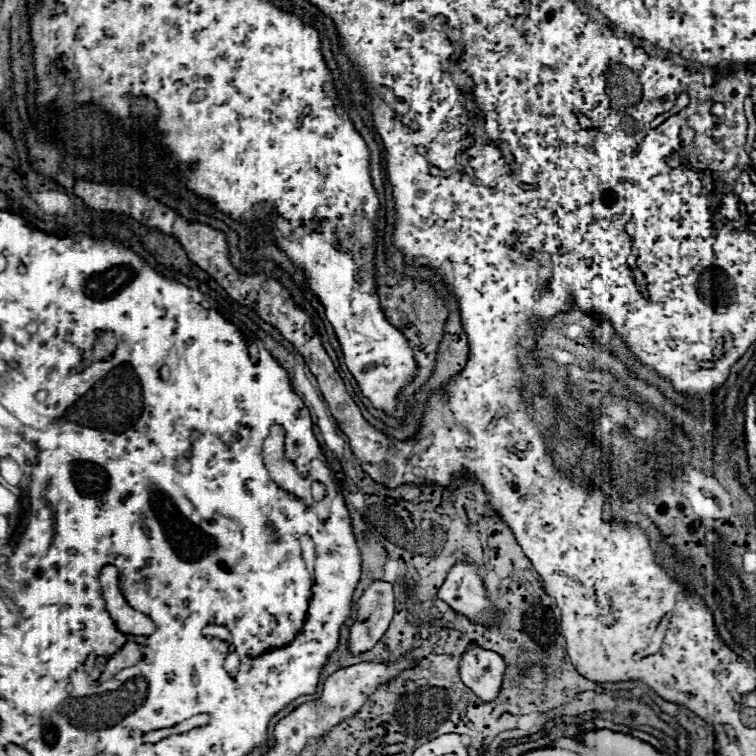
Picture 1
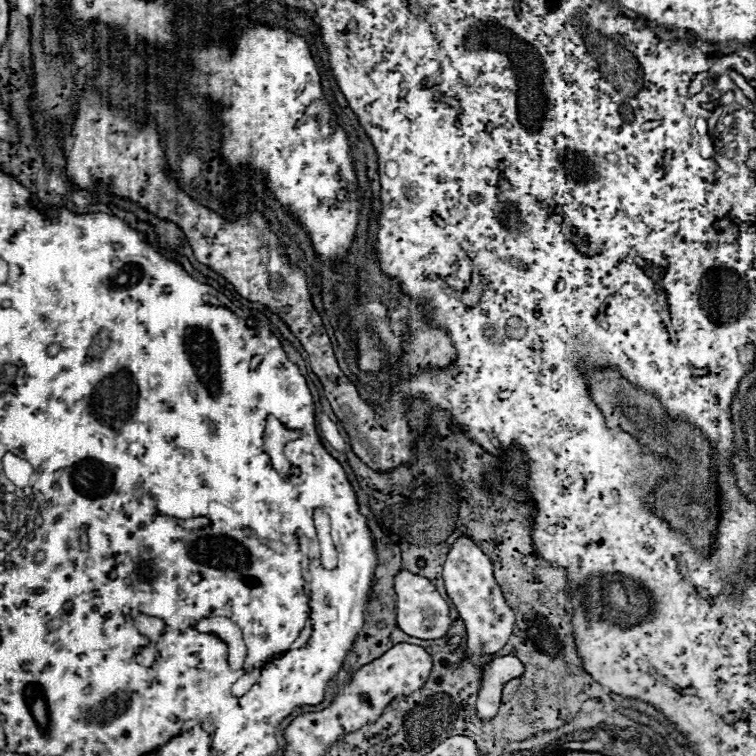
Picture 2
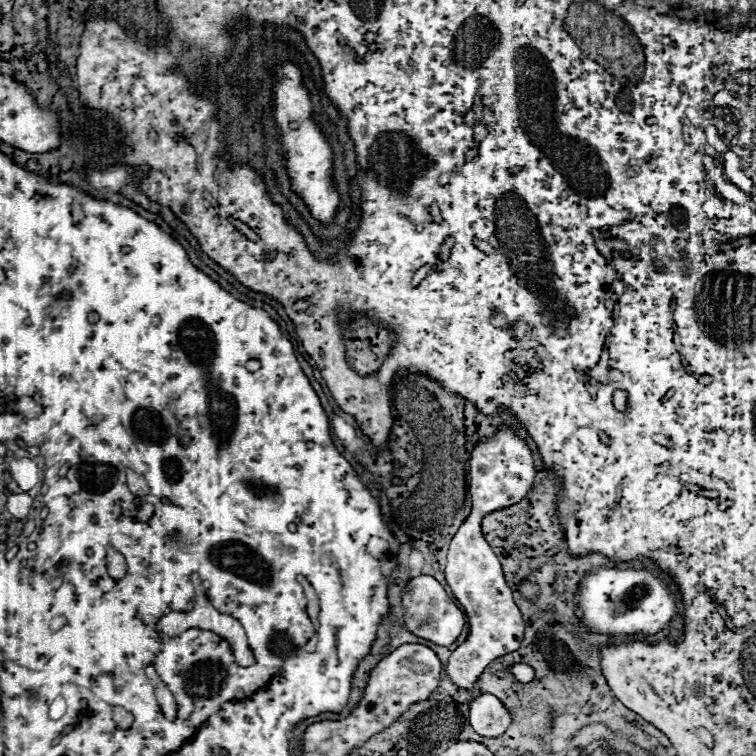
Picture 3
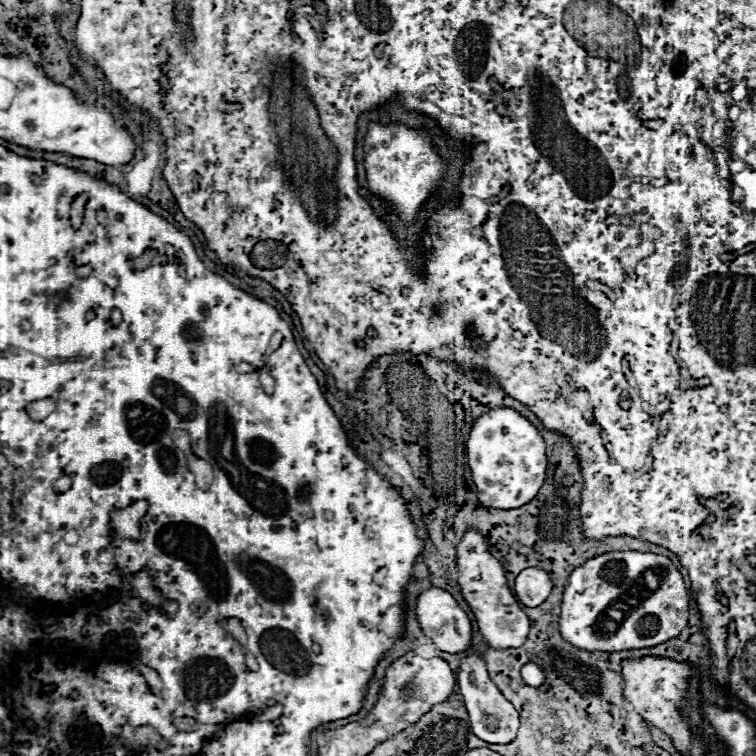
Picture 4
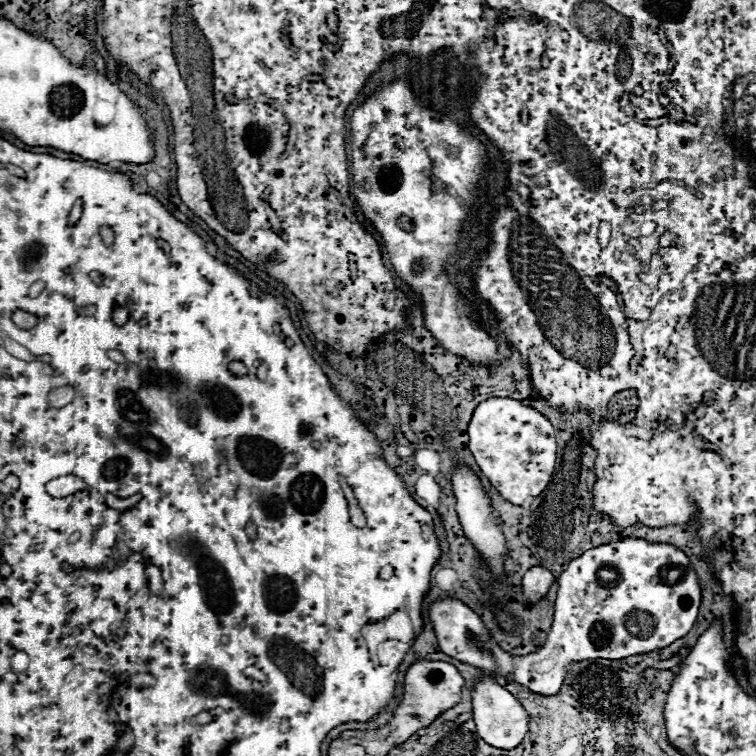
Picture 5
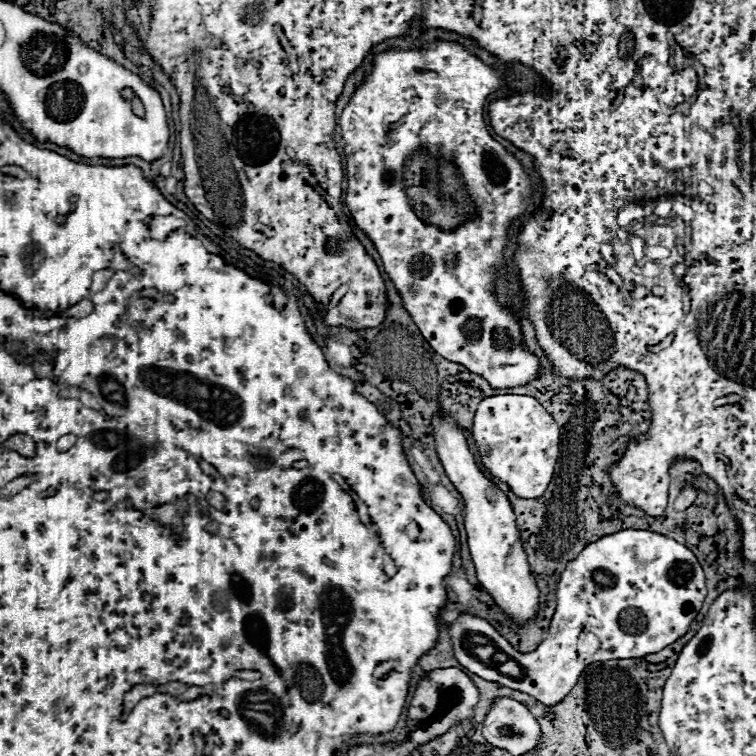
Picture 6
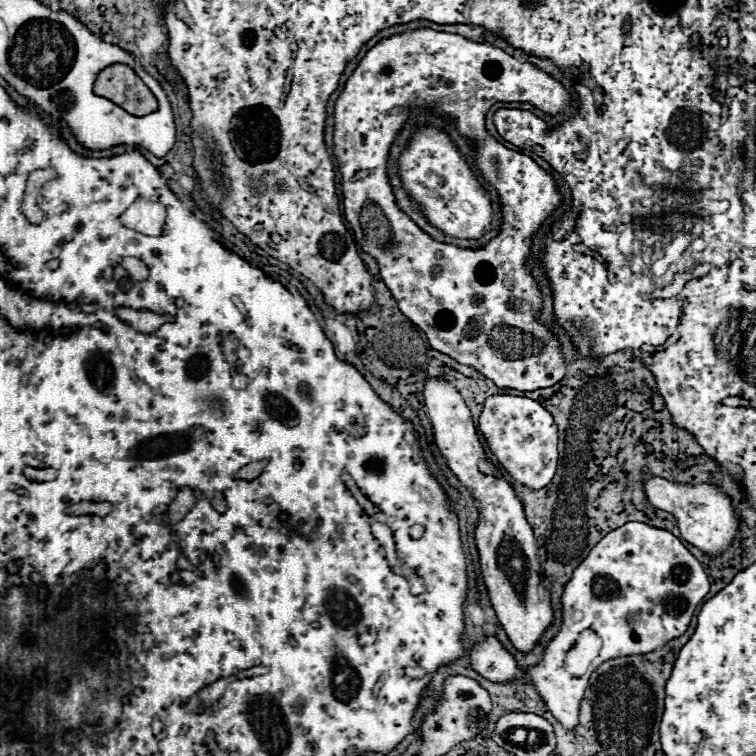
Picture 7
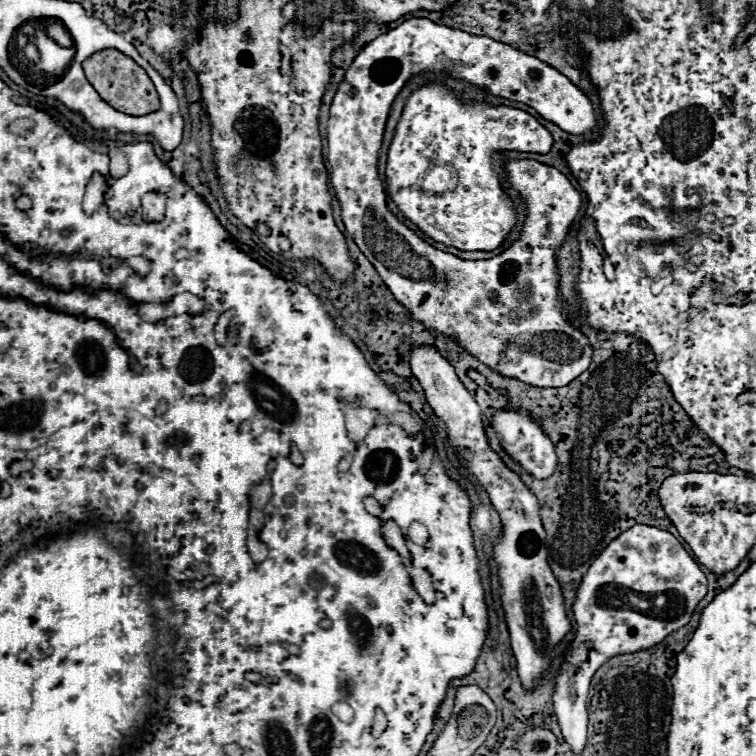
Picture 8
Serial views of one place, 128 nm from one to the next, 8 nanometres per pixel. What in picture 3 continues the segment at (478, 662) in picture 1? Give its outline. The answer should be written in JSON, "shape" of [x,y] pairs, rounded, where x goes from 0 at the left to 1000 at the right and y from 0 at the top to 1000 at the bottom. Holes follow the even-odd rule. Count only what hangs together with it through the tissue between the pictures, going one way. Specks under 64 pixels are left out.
{"shape":[[[677,878],[675,889],[680,892],[680,897],[685,897],[688,902],[701,902],[706,897],[706,886],[696,878]],[[635,918],[622,929],[620,954],[635,974],[653,976],[675,960],[675,942],[652,918]]]}

